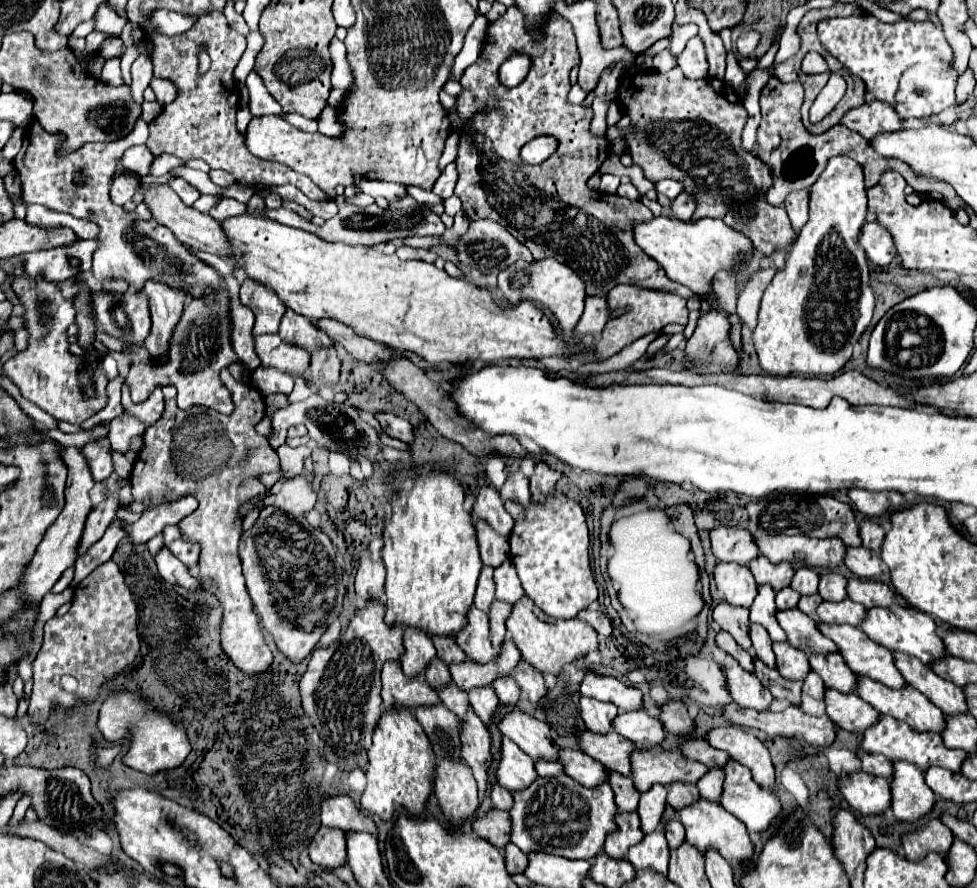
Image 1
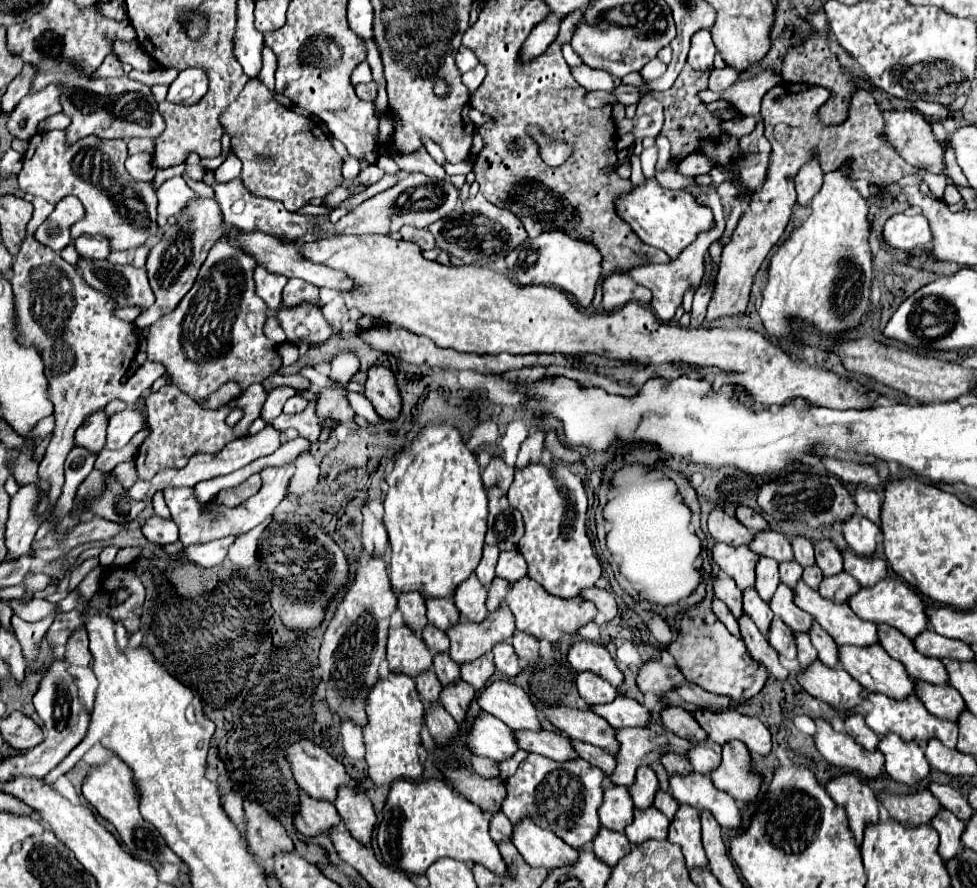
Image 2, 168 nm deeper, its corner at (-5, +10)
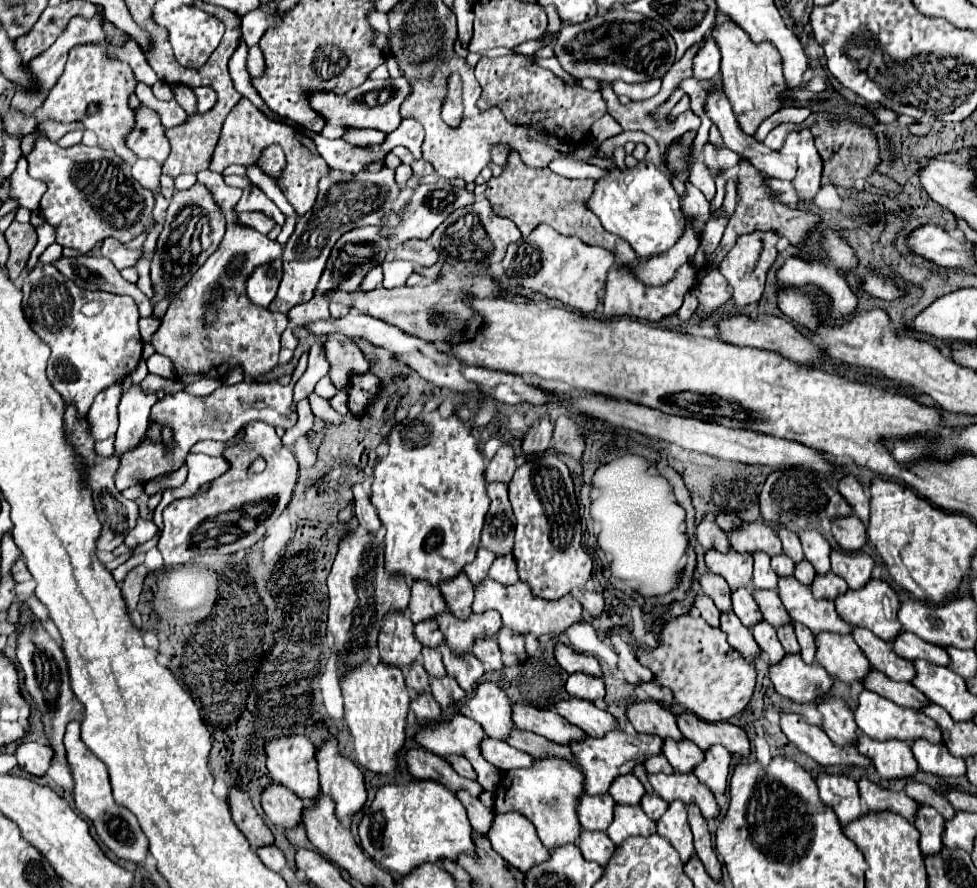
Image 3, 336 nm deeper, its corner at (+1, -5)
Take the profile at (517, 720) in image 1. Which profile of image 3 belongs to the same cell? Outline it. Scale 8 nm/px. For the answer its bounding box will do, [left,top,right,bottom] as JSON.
[460,682,514,740]

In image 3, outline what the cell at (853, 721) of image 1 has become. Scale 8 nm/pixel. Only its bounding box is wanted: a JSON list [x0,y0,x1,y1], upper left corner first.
[770,654,834,704]

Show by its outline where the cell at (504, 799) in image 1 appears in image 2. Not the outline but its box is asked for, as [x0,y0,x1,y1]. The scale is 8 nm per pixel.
[472,757,500,777]

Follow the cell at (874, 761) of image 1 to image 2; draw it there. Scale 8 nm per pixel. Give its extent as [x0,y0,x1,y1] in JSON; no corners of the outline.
[844,715,880,749]

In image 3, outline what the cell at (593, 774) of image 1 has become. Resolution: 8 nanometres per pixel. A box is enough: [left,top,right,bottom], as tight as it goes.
[482,738,534,770]

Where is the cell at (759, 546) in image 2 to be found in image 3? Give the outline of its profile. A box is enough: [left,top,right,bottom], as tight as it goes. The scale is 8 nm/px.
[730,522,782,556]

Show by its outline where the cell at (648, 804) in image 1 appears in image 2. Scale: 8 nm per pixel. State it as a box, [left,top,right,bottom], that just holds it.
[628,767,658,809]

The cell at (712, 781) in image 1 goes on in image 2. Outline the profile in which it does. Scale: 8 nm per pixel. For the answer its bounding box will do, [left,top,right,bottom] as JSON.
[688,739,722,775]

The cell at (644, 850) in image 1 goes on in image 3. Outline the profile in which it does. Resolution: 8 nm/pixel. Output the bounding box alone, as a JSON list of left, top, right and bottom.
[608,806,656,846]

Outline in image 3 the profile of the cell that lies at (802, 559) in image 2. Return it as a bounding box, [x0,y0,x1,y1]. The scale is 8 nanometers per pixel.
[778,528,804,564]

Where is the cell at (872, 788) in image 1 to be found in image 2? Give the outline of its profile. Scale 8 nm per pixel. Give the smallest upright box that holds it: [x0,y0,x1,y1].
[814,717,884,779]

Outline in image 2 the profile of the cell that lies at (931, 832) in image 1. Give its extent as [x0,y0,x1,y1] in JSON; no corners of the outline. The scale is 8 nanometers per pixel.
[880,789,940,825]

